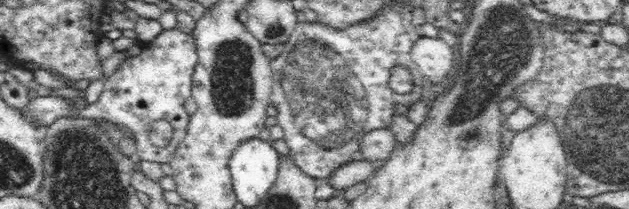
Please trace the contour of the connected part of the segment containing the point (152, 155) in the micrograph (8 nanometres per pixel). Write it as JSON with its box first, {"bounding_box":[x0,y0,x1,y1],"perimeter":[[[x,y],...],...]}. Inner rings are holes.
{"bounding_box":[18,29,198,164],"perimeter":[[[166,29],[154,41],[142,44],[138,55],[127,57],[116,71],[105,81],[103,91],[95,103],[90,103],[80,111],[71,109],[62,97],[38,96],[30,98],[28,103],[18,110],[19,114],[34,128],[44,130],[56,118],[64,116],[88,117],[94,120],[106,119],[119,126],[130,129],[136,145],[136,154],[141,162],[169,164],[184,139],[188,136],[190,115],[186,103],[192,99],[194,73],[198,65],[198,50],[193,34],[178,29]],[[156,121],[168,121],[174,129],[172,140],[166,147],[156,147],[150,139],[152,125]]]}

